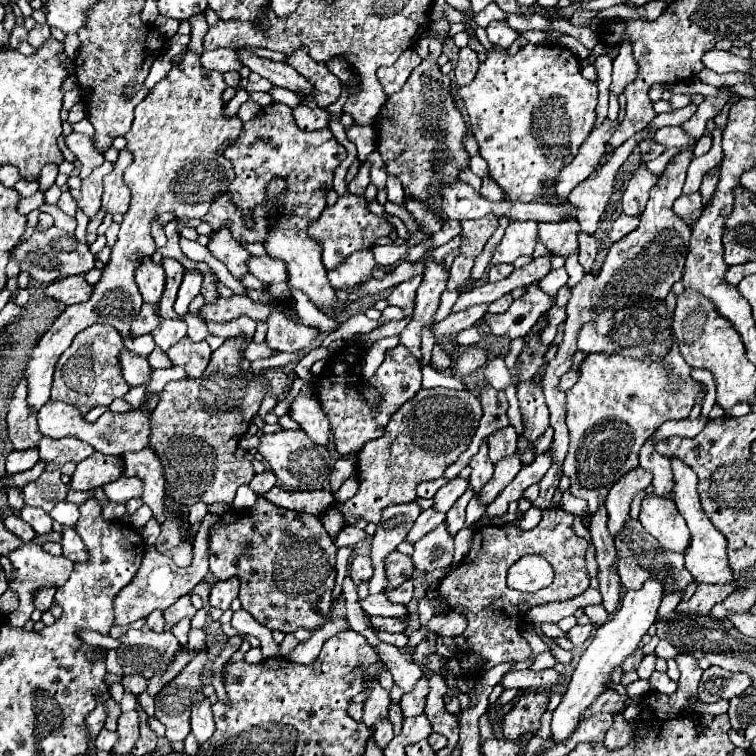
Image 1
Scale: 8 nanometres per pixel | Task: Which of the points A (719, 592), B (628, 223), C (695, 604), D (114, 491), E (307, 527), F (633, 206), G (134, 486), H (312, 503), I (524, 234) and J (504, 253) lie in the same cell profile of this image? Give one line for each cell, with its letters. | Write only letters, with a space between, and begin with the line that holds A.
A C
B
D G
E
F
H
I J

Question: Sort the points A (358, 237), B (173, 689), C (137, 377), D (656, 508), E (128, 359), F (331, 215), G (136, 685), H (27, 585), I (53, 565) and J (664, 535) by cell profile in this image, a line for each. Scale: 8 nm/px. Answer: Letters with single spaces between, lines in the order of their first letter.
A F
B
C E
D J
G
H I

